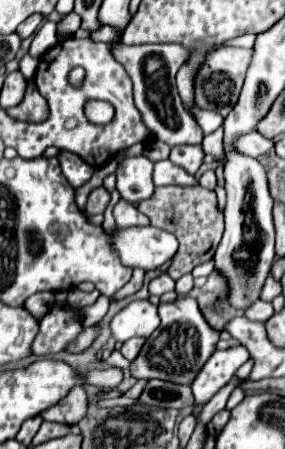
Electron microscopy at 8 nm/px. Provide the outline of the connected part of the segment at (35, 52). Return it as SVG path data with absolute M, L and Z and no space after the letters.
M45 20L43 26L35 32L35 38L31 42L31 48L29 48L29 54L33 58L39 58L43 56L43 52L47 48L53 48L57 44L57 32L55 32L55 22L51 20Z

